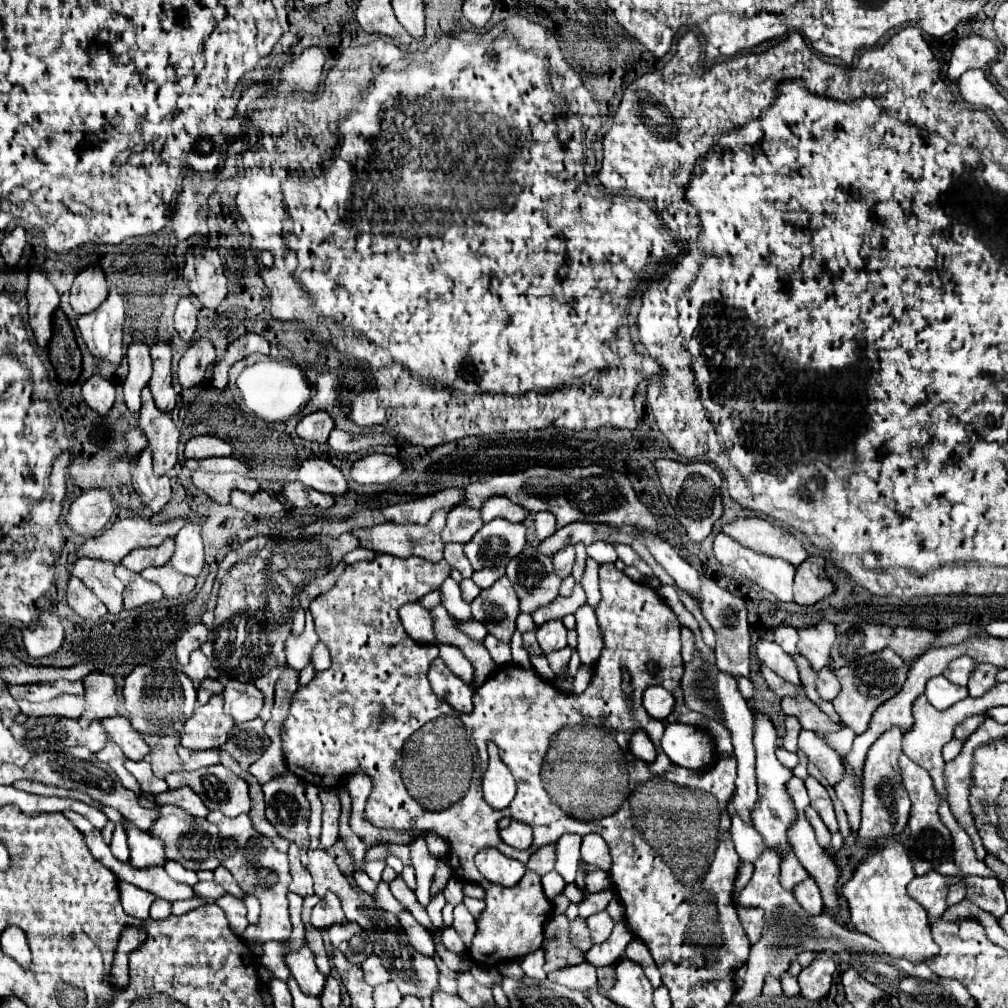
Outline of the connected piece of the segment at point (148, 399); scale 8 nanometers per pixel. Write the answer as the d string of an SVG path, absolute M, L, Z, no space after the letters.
M149 388L143 390L143 406L139 414L139 428L149 440L153 450L153 470L157 476L165 476L177 464L179 430L169 414L157 410Z

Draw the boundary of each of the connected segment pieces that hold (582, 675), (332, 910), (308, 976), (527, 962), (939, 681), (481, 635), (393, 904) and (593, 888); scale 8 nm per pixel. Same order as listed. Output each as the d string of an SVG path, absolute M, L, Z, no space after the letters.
M585 664L579 666L579 670L577 670L577 674L575 674L575 684L573 684L573 686L575 686L575 694L583 694L583 692L585 692L585 688L589 686L591 674L593 674L591 666L585 666Z
M327 892L321 902L311 912L311 924L315 928L329 928L331 924L345 922L345 914L341 910L341 902L333 892Z
M307 946L299 948L297 952L289 952L285 956L285 962L291 968L291 974L297 980L303 994L307 994L307 996L321 996L323 994L327 976L317 970L313 952Z
M539 948L539 950L533 952L531 956L523 958L523 968L525 968L525 972L527 972L531 978L535 978L535 980L545 980L547 974L545 974L545 970L543 970L543 962L545 962L545 958L543 958L543 948Z
M935 676L927 682L927 700L939 708L939 710L947 710L951 708L955 702L967 698L967 688L965 686L957 686L953 682L949 682L945 676Z
M473 618L459 620L459 628L463 628L463 632L467 632L467 636L471 636L473 640L485 640L487 636L487 628L483 628L483 624L479 624Z
M384 881L379 883L373 897L376 901L377 908L382 908L387 912L395 913L397 915L405 911L404 906L395 899L394 896L390 895L389 885Z
M602 870L587 875L585 884L589 893L596 893L611 887L608 874Z

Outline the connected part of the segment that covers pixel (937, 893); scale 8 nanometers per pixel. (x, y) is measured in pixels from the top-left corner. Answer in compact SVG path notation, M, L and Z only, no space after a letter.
M927 872L923 876L917 876L909 882L907 892L909 896L919 902L931 920L941 918L941 914L947 910L945 906L945 896L947 896L947 884L945 878L937 872Z

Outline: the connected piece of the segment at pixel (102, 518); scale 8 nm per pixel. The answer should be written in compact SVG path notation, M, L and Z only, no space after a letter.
M87 490L77 496L65 516L67 526L81 536L95 536L113 516L113 496L109 490Z

